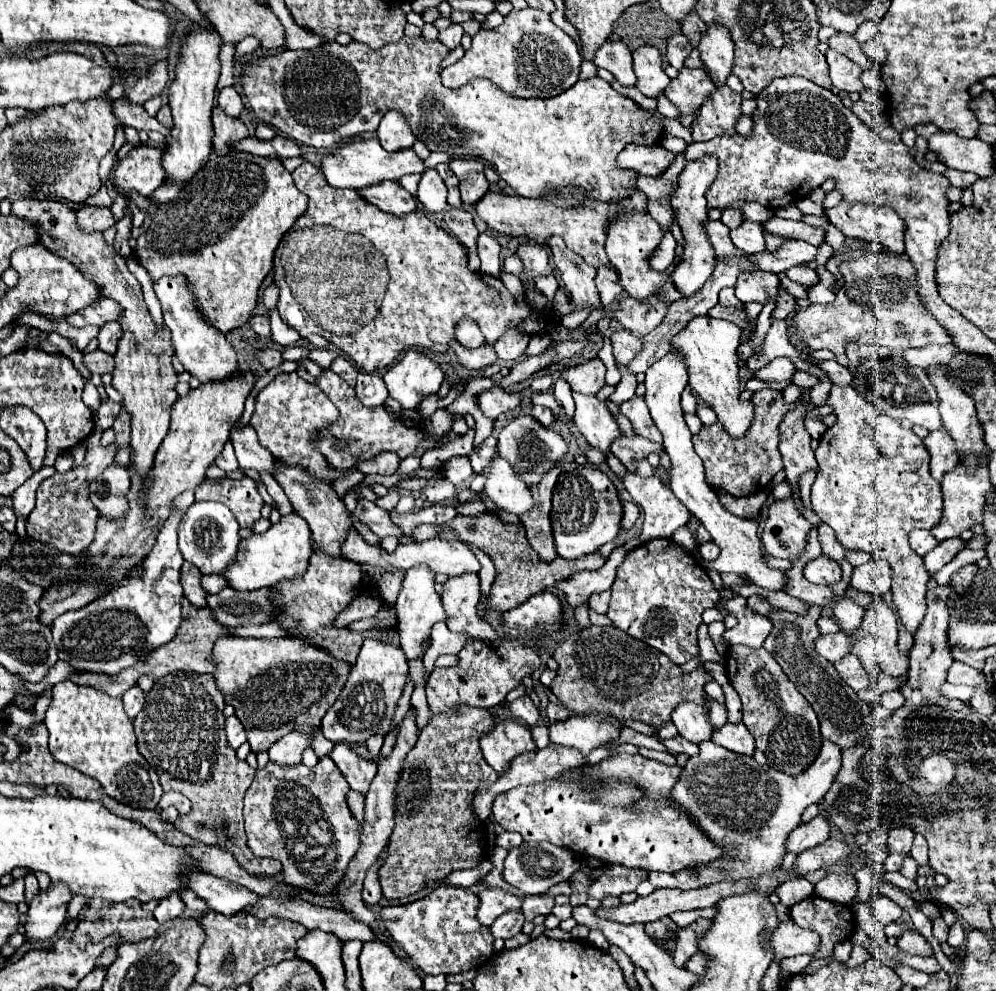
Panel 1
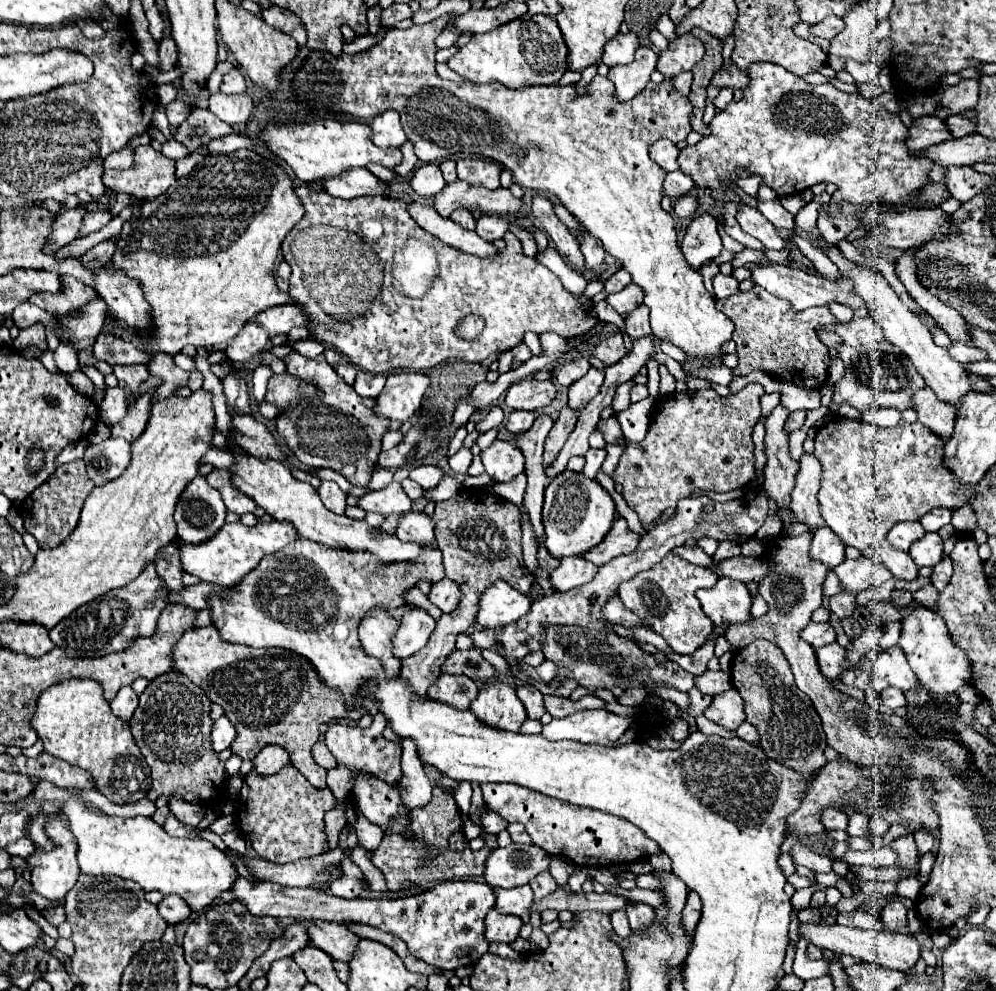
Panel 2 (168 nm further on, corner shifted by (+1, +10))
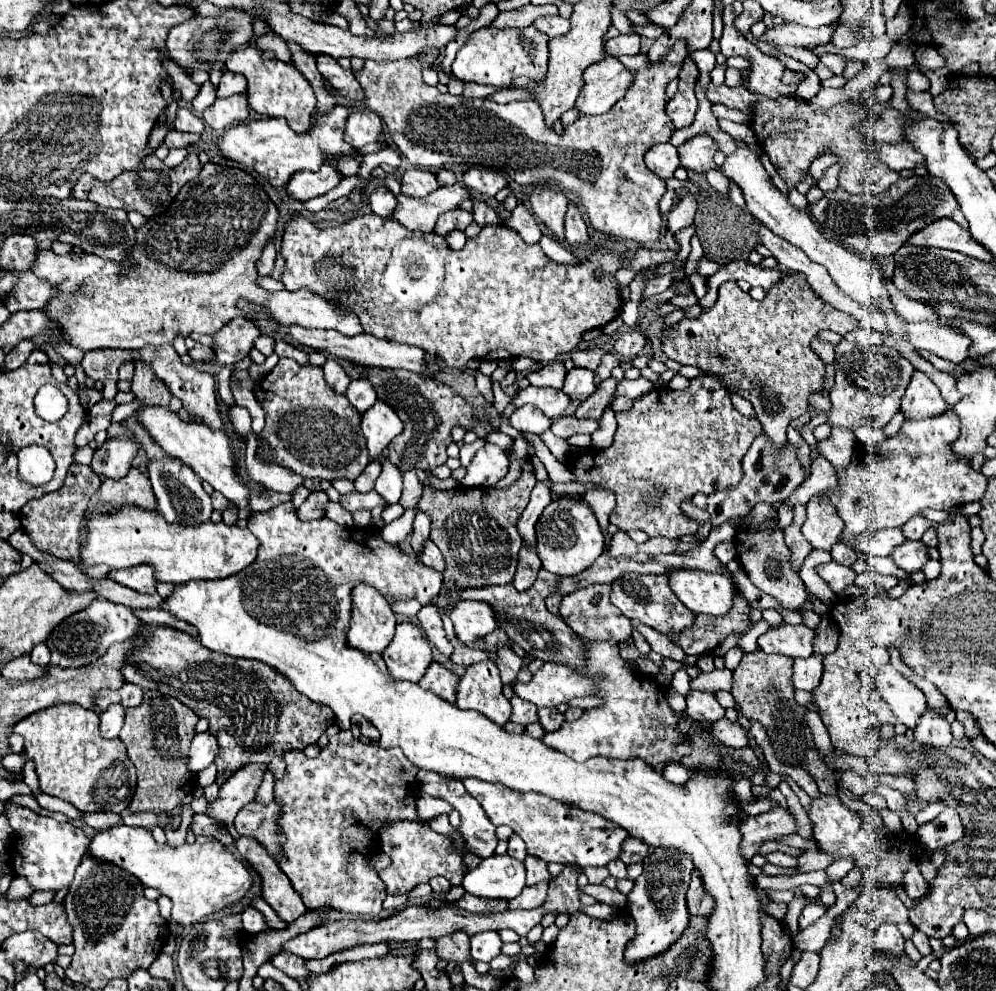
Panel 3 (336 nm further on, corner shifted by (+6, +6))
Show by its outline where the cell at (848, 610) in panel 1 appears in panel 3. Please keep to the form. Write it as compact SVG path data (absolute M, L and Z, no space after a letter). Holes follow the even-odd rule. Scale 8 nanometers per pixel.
M836 561L826 563L826 565L820 565L818 567L818 573L824 577L824 581L828 581L828 585L836 593L840 593L840 589L846 589L848 585L852 585L856 581L856 571L852 567L840 565Z

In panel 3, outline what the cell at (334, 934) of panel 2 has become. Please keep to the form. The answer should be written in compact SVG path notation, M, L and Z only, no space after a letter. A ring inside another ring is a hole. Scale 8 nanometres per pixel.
M238 837L236 849L248 861L248 865L260 875L262 897L278 913L278 917L286 925L292 925L298 917L302 917L304 903L300 895L294 891L290 879L280 871L280 867L264 851L264 847L260 847L260 843L254 843L254 839Z

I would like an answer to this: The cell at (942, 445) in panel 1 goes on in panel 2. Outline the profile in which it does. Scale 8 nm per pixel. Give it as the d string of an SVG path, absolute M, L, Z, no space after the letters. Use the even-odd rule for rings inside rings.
M923 387L913 395L913 409L917 411L919 421L927 425L933 433L941 435L945 441L951 437L957 413L951 403L937 399L937 395L929 387Z

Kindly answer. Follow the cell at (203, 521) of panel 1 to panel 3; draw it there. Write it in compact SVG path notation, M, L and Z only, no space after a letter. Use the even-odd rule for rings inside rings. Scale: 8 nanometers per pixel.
M150 461L148 463L148 475L158 499L158 511L168 523L180 523L180 525L198 525L210 521L212 515L212 503L208 493L202 489L200 477L186 465L180 465L176 461Z

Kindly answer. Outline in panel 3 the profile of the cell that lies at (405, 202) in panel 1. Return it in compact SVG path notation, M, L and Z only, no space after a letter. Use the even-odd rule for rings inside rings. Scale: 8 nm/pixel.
M324 165L320 167L320 171L298 171L296 175L292 175L292 179L288 181L288 187L286 187L286 193L294 199L300 199L300 201L308 201L308 199L314 199L314 197L320 197L324 193L328 193L330 189L338 187L338 183L344 179L344 175L330 167L330 165Z

